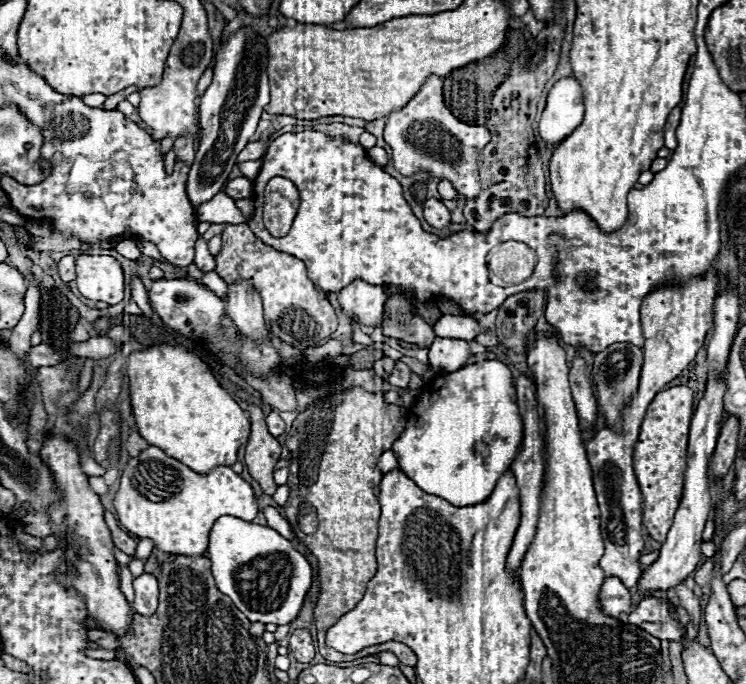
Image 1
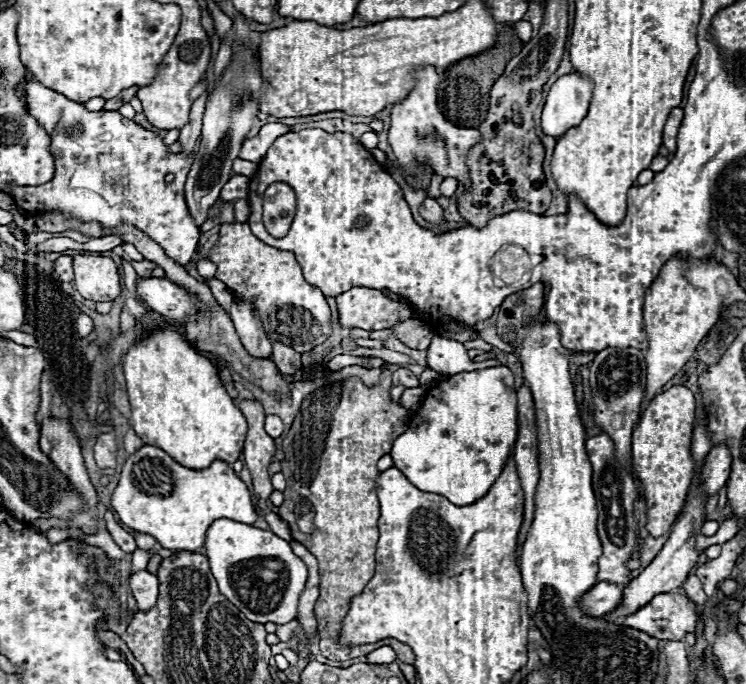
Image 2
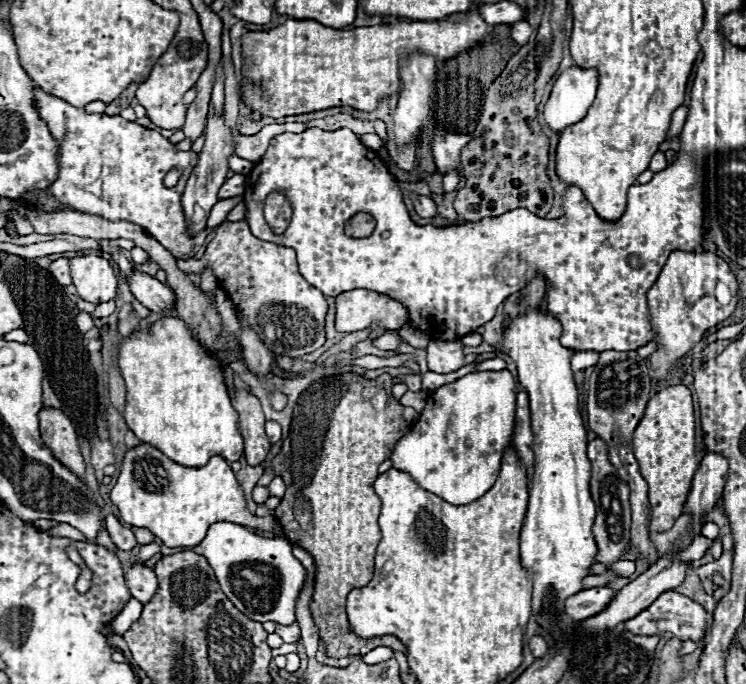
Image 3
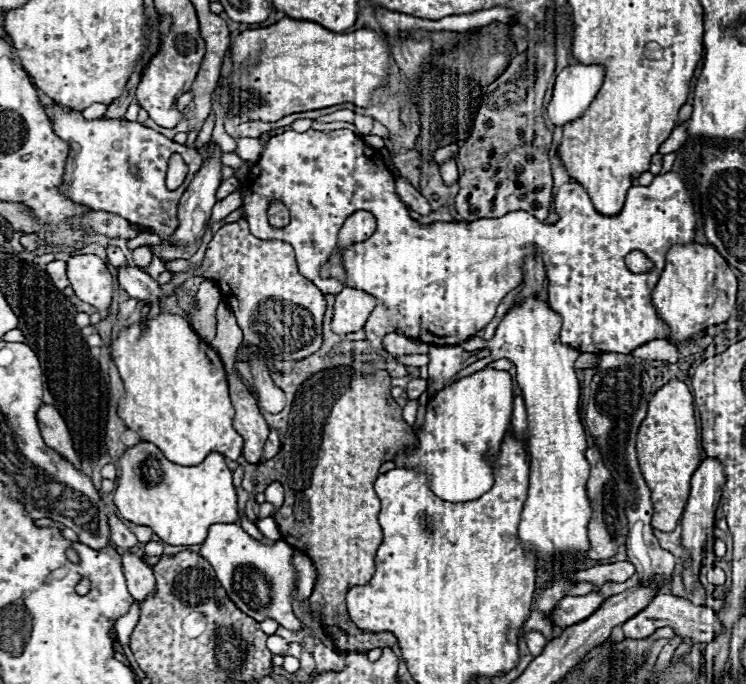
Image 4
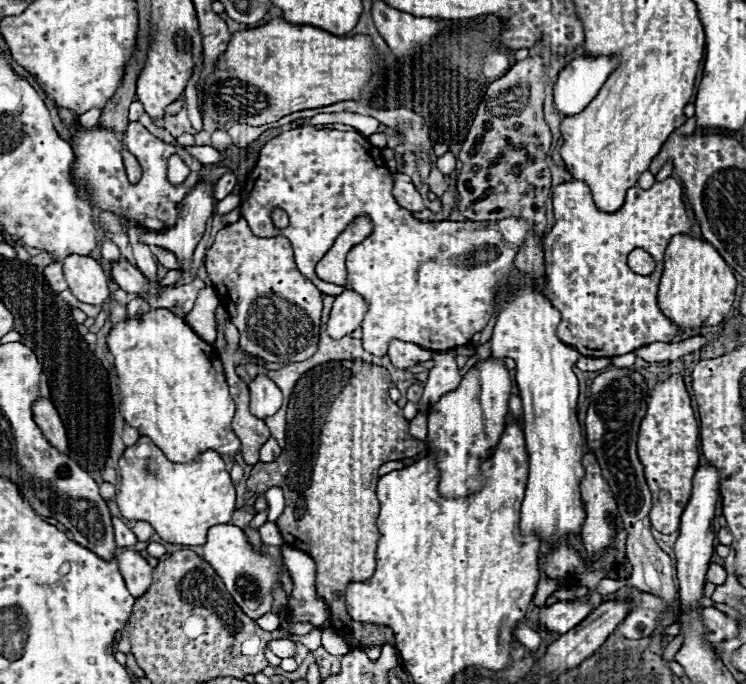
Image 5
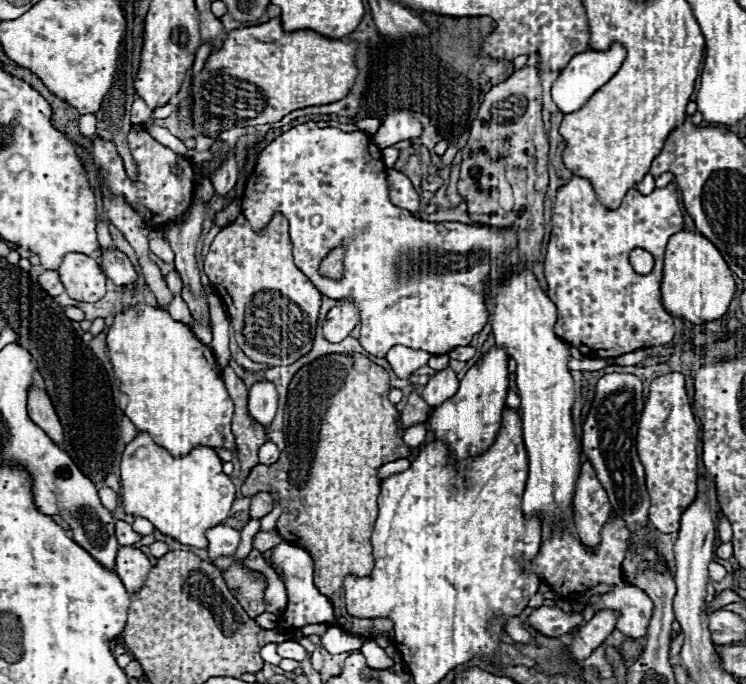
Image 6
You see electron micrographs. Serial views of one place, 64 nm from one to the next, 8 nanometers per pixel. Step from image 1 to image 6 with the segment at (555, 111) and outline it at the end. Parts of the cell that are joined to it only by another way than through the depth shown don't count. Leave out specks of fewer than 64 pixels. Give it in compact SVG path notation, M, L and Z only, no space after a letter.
M614 42L608 50L592 50L592 48L588 48L586 52L576 54L576 56L568 62L568 66L560 72L558 80L552 84L552 100L554 100L554 104L556 104L564 114L570 114L570 112L580 110L580 108L588 102L588 98L590 98L600 86L604 86L604 84L616 74L616 70L620 70L624 58L626 58L626 50L624 50L624 46L620 46L618 42Z

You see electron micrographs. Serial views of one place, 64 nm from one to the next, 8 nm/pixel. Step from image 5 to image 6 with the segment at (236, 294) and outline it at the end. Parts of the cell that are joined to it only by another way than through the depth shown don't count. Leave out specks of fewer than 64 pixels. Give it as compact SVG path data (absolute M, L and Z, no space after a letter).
M240 214L214 238L204 258L204 272L214 282L228 310L236 344L252 362L288 366L310 352L322 294L296 268L288 220L282 214L276 214L260 232L254 232Z

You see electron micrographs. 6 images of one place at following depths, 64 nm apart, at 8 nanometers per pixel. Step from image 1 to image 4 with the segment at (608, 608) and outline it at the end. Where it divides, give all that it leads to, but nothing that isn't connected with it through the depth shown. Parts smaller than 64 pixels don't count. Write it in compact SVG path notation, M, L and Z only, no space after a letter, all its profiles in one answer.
M586 594L586 596L568 596L562 598L556 604L556 610L550 612L550 620L558 628L568 628L574 626L576 622L582 622L588 618L588 614L594 614L602 606L604 598L602 594Z

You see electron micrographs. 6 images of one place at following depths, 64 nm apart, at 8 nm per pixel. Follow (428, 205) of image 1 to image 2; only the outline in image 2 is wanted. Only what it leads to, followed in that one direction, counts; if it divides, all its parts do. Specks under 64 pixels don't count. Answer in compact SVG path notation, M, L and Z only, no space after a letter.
M426 198L420 206L420 216L432 224L438 224L444 220L444 210L434 198Z

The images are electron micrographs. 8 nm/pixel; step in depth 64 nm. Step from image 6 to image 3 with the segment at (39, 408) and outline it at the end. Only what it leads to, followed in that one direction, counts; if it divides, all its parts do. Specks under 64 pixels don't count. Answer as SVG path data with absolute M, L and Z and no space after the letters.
M42 408L38 418L44 444L66 468L70 468L78 478L84 480L84 460L70 418L58 408Z

